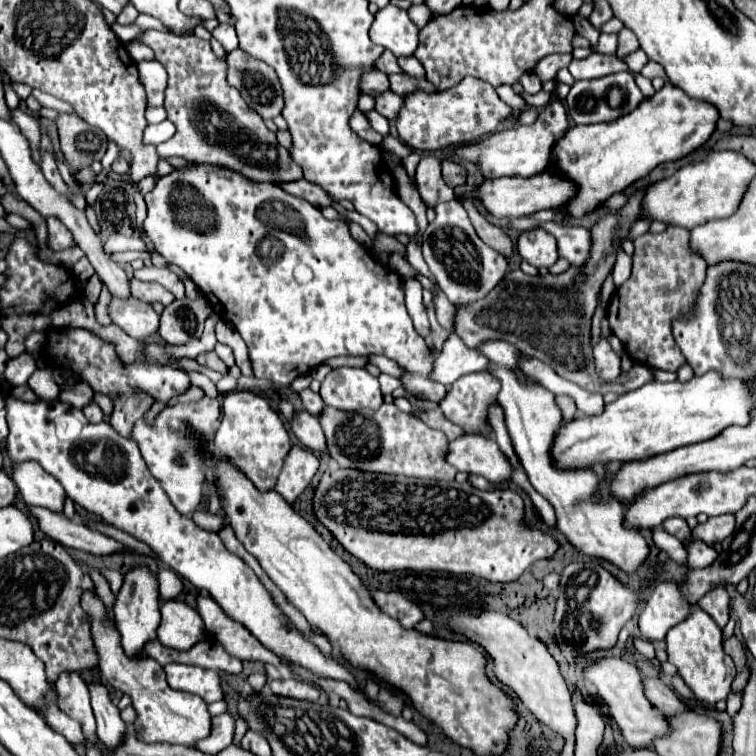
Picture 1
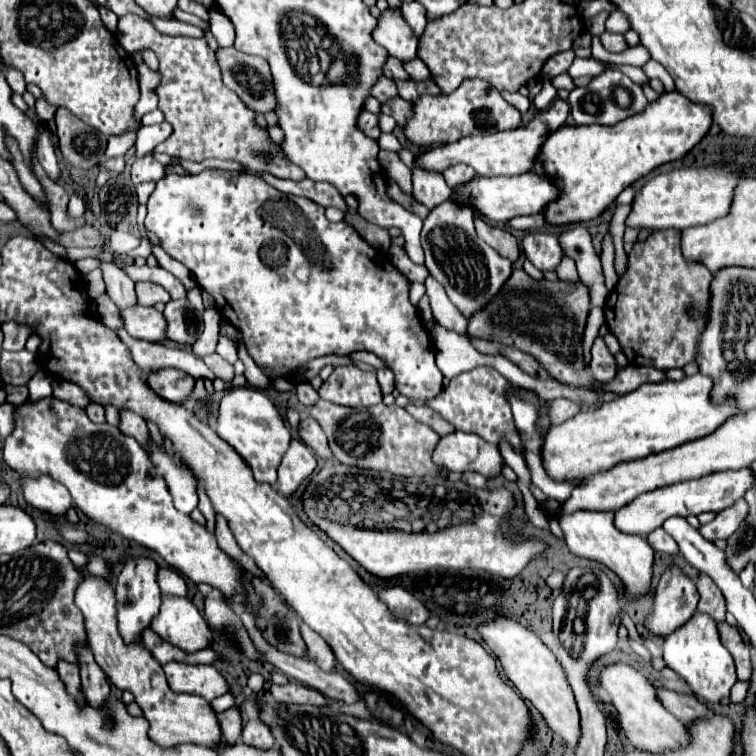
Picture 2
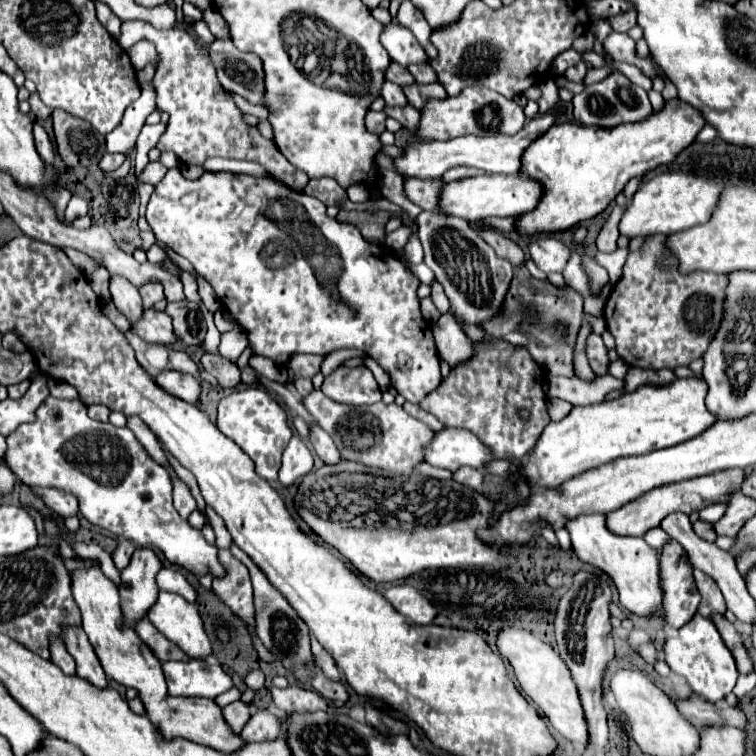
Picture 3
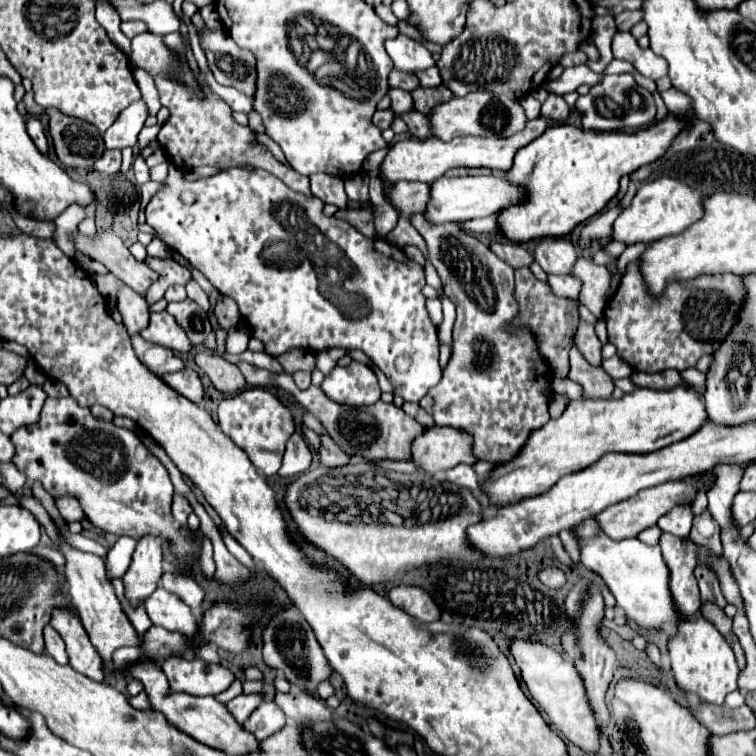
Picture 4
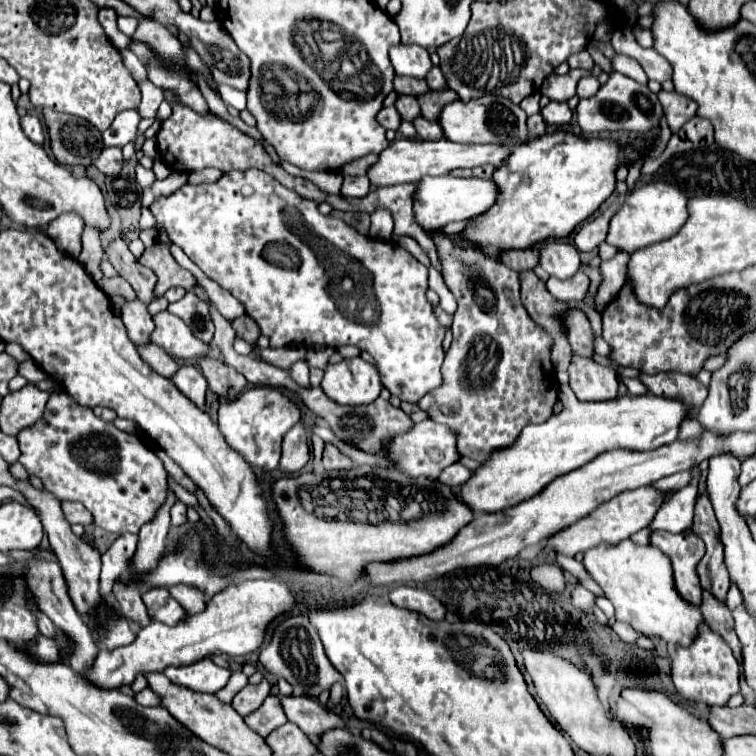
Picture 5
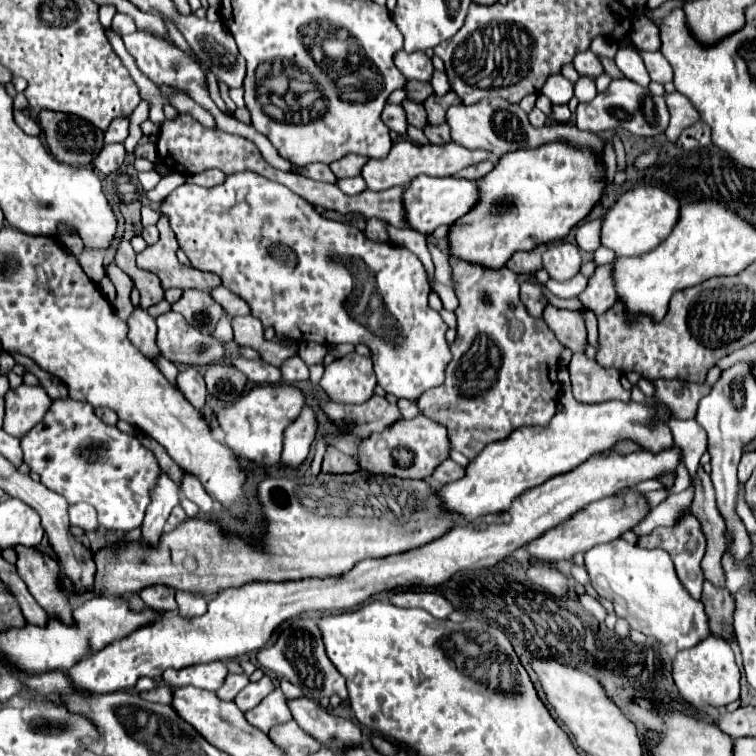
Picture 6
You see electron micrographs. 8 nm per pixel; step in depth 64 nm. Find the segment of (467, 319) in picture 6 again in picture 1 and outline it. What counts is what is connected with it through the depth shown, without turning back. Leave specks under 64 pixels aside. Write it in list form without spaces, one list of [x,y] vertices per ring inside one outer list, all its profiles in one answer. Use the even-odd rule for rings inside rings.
[[[454,198],[450,202],[442,202],[434,210],[436,218],[422,234],[422,252],[432,276],[452,304],[482,300],[504,278],[508,260],[478,238],[460,200]],[[474,372],[450,384],[446,398],[440,402],[440,410],[466,434],[480,432],[482,436],[490,436],[492,426],[488,422],[488,408],[498,404],[496,396],[498,382],[486,372]]]

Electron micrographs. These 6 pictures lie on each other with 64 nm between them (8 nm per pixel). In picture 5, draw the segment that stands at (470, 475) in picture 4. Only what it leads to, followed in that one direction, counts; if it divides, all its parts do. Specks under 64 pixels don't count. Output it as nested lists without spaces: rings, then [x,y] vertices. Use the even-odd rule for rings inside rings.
[[[458,462],[446,466],[446,470],[440,472],[438,476],[438,482],[442,484],[448,484],[448,486],[460,486],[462,482],[466,482],[470,478],[470,470]]]

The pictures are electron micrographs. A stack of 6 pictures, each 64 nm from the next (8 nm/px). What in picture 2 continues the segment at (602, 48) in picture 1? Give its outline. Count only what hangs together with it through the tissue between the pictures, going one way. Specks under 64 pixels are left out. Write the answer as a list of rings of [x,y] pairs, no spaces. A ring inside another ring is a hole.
[[[604,32],[604,34],[600,36],[600,40],[602,40],[602,46],[604,46],[608,52],[624,52],[624,50],[628,50],[628,44],[626,44],[626,40],[624,40],[622,34]]]

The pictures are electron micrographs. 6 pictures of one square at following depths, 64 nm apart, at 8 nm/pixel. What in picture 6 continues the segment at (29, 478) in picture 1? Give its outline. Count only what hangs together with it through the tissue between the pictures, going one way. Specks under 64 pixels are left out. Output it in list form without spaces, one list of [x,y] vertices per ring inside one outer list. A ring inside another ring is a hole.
[[[72,504],[70,506],[70,524],[80,526],[84,532],[92,532],[98,528],[98,520],[94,508],[90,504]]]

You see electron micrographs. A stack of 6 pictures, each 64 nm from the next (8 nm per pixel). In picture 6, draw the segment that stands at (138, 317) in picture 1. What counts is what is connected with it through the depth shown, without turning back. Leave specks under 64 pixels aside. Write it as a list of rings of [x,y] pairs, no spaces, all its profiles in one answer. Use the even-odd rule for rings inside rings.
[[[168,312],[156,318],[158,324],[158,346],[162,356],[170,362],[208,368],[222,362],[226,346],[214,334],[202,334],[190,326],[182,314]]]

